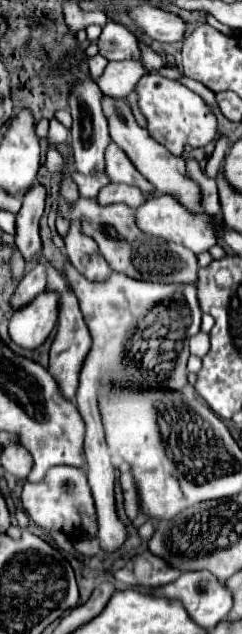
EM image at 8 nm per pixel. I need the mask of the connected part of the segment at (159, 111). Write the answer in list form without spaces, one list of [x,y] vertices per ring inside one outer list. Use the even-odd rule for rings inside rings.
[[[147,72],[145,76],[141,76],[141,80],[133,90],[139,96],[137,106],[141,114],[147,118],[147,132],[151,134],[151,138],[163,144],[171,154],[181,156],[185,146],[201,148],[215,138],[217,120],[213,112],[209,110],[209,106],[203,102],[199,94],[185,88],[177,80],[163,78],[157,72]]]

